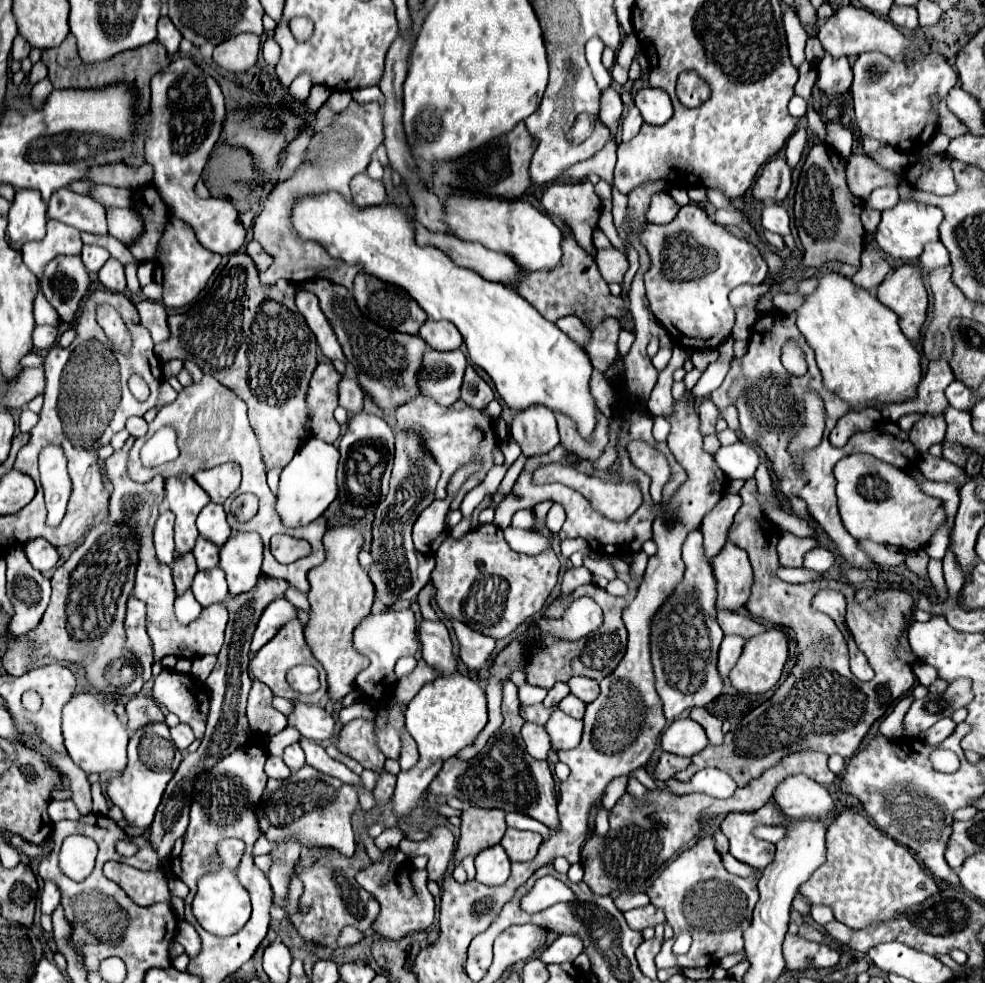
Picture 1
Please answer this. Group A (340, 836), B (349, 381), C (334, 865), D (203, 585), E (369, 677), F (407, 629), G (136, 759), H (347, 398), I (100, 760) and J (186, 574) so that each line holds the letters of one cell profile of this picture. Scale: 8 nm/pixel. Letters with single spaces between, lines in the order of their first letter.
A
B H
C
D
E F
G
I
J

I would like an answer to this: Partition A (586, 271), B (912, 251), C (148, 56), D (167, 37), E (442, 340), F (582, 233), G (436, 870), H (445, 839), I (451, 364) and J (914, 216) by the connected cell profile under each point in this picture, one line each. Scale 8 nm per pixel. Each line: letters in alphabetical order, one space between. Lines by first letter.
A
B J
C
D
E
F
G H
I

